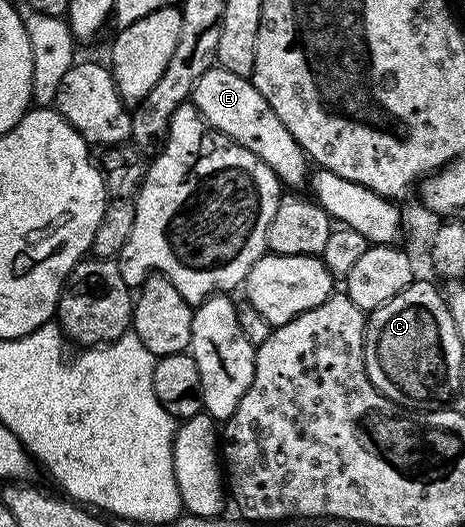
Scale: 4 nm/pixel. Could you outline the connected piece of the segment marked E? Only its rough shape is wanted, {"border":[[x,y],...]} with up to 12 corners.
{"border":[[220,67],[191,103],[210,129],[247,147],[282,186],[309,158],[250,78]]}

